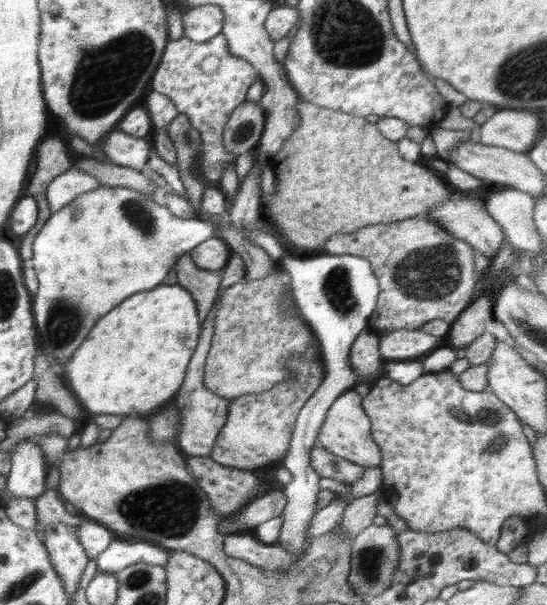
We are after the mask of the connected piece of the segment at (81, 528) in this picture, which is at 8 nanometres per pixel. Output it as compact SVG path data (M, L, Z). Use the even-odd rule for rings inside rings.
M82 518L77 523L79 543L83 545L83 549L85 549L85 553L90 559L97 556L97 554L101 554L105 548L108 548L115 536L116 533L107 525L98 523L95 520Z

